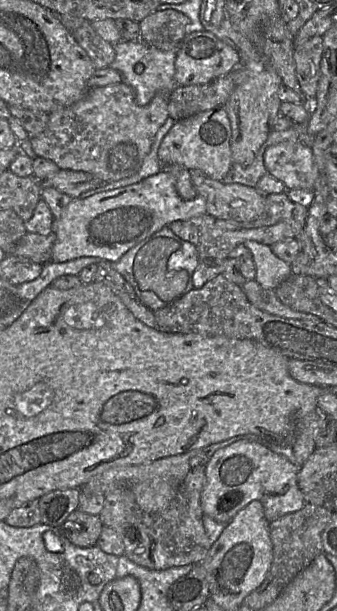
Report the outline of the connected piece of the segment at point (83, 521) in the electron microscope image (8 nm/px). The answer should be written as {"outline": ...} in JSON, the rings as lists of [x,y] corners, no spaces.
{"outline":[[[76,509],[73,511],[59,530],[72,544],[88,548],[97,544],[104,525],[99,515],[92,515]]]}

